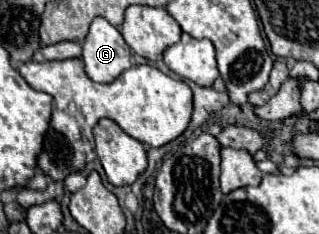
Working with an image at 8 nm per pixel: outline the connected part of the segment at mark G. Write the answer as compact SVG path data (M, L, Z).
M104 17L90 23L90 31L82 45L82 61L86 73L96 83L112 83L122 71L132 67L132 51L120 31Z

